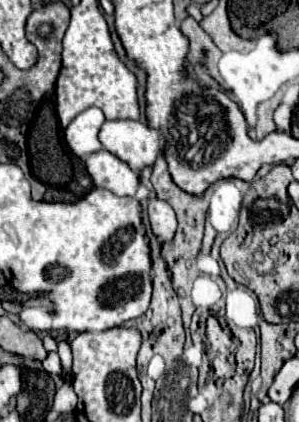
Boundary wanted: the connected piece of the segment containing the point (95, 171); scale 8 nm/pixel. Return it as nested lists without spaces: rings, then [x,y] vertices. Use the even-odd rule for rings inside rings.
[[[108,150],[94,152],[86,158],[86,170],[98,188],[106,188],[118,196],[134,196],[138,190],[138,174],[132,172]]]

